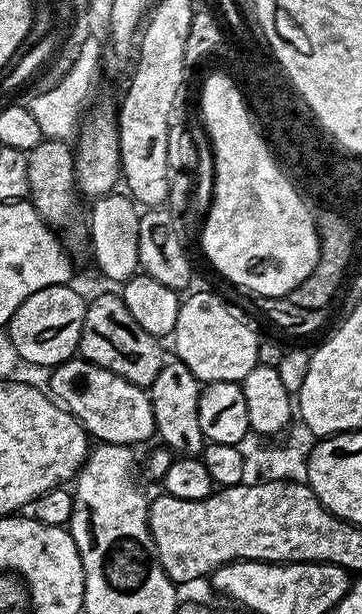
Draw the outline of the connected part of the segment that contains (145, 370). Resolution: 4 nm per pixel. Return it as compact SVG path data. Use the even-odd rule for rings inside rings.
M120 293L101 294L86 305L79 347L80 357L85 361L107 368L107 372L115 372L115 376L123 376L123 380L131 384L148 388L159 376L163 365L161 345L158 338L143 332L143 328L135 324L135 316L127 312L127 304Z

